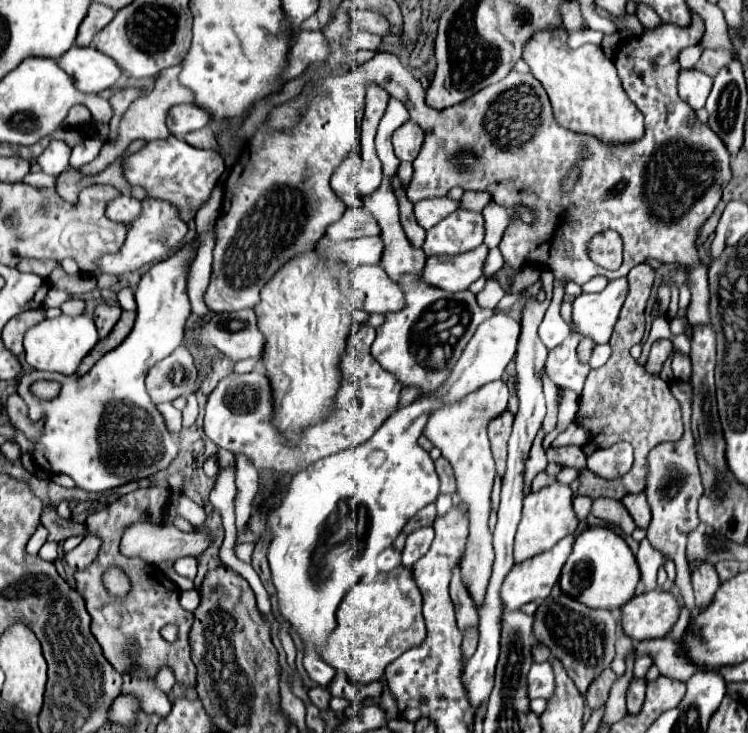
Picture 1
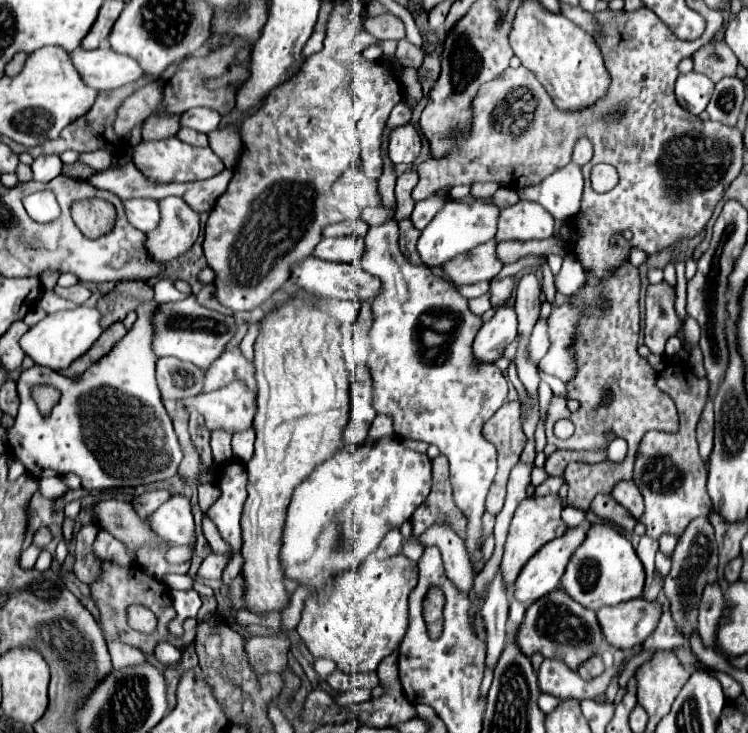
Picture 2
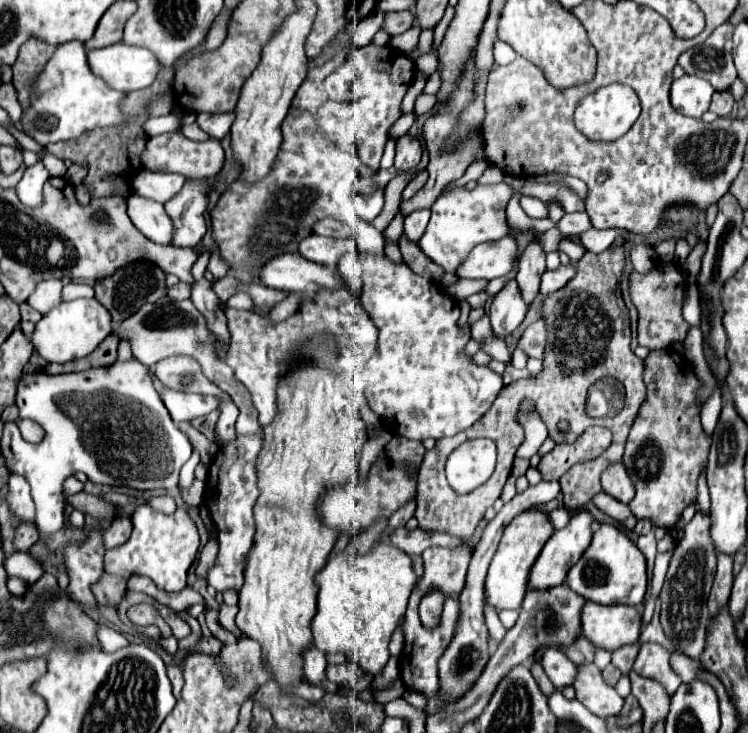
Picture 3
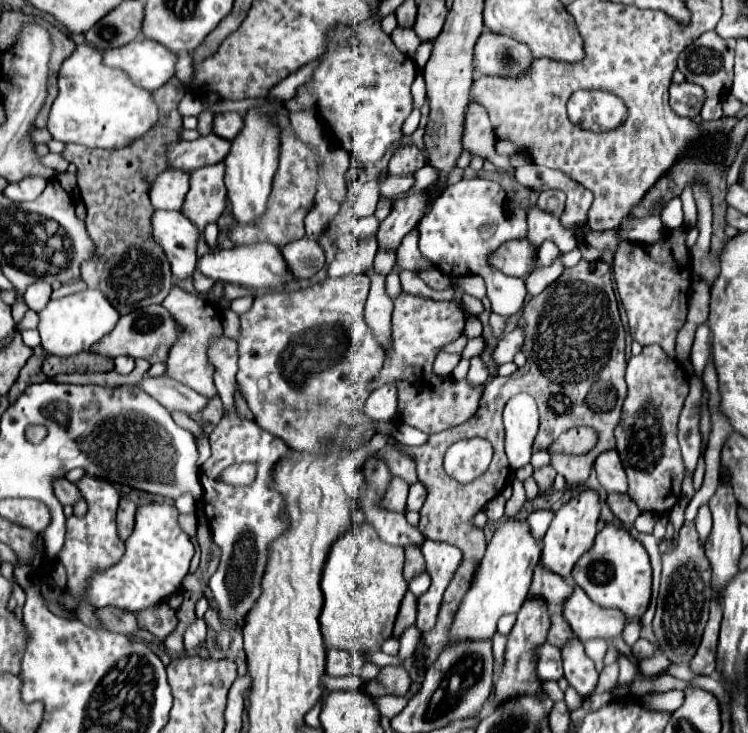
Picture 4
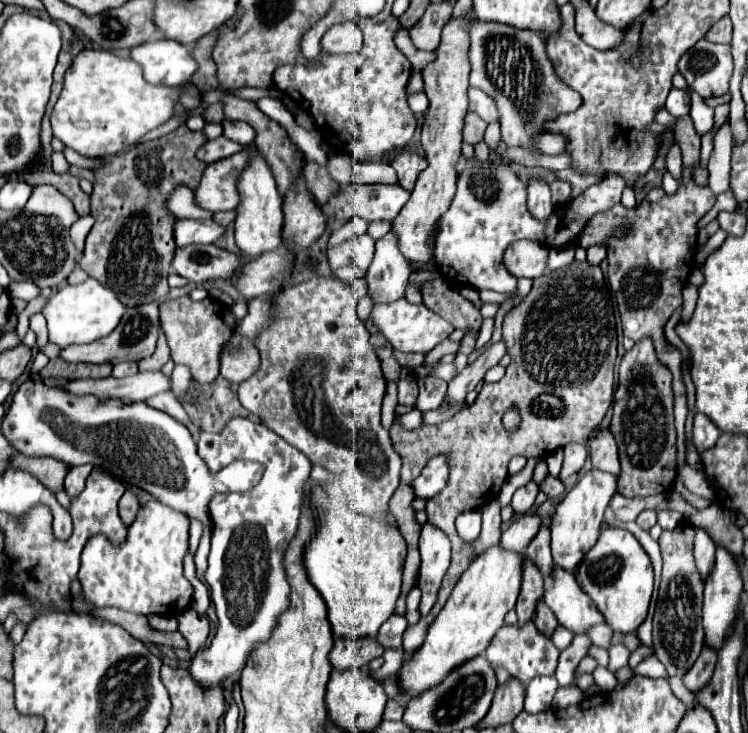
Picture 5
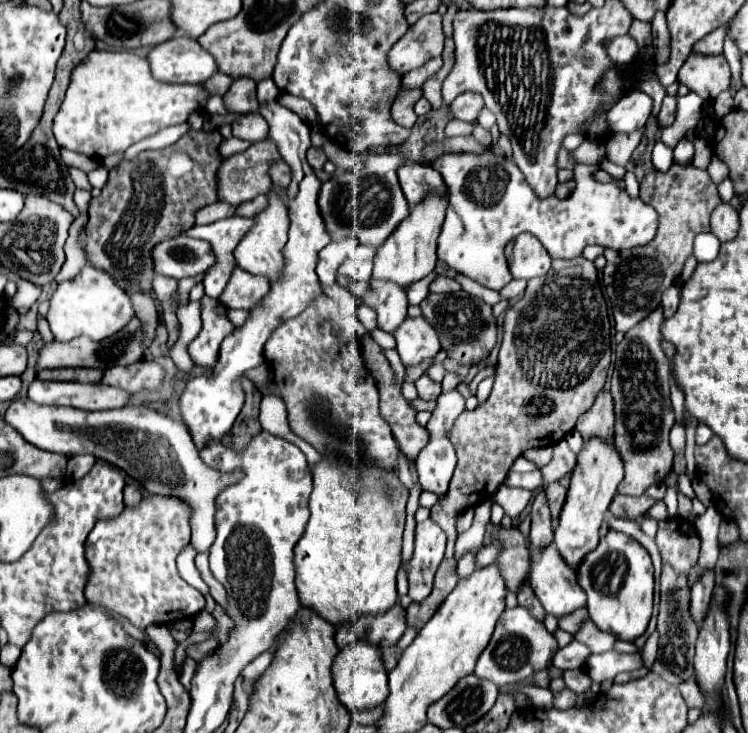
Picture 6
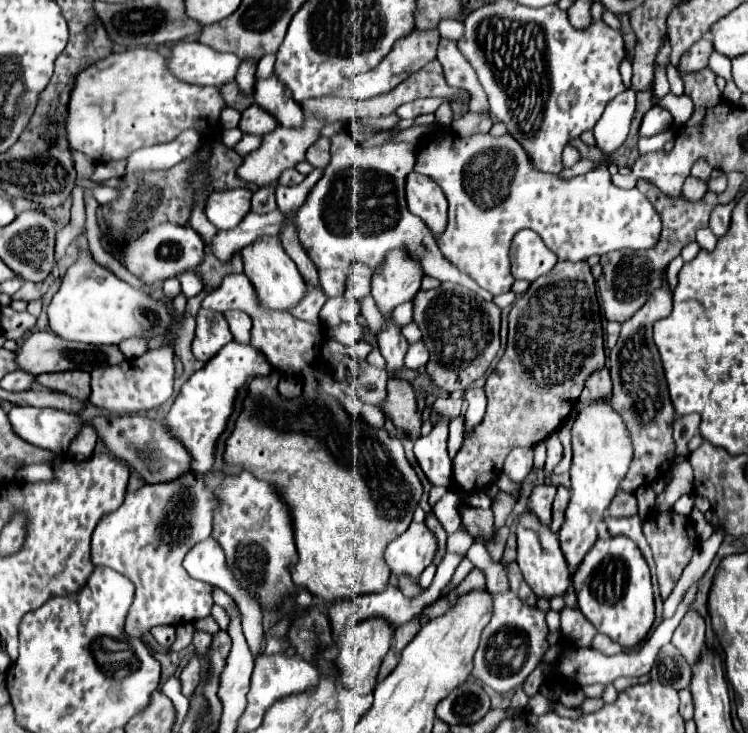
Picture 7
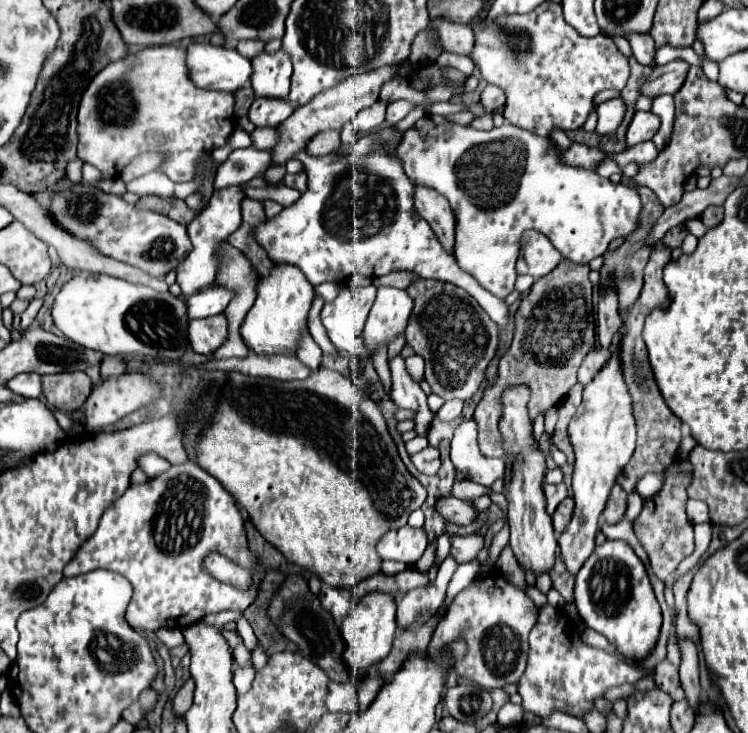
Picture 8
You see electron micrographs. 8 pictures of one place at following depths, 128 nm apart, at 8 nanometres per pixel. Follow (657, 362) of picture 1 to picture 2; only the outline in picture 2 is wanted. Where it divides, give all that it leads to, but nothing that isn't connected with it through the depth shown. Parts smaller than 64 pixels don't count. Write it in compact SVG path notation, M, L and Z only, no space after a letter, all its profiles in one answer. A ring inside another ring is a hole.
M668 282L648 286L646 290L646 326L644 326L644 344L652 354L664 354L666 340L676 336L682 328L682 320L674 308L676 292Z

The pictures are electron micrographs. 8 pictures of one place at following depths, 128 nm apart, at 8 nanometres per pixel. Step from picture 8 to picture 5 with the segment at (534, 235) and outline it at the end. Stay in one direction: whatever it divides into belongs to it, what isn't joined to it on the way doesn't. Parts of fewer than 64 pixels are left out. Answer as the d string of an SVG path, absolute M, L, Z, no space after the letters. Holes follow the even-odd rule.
M532 240L512 242L504 252L504 266L516 278L538 278L548 266L548 248Z

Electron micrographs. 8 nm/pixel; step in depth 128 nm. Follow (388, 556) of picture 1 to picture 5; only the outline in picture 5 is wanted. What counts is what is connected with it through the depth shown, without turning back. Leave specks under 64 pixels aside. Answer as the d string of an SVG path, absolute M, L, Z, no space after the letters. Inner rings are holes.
M438 454L426 462L422 474L412 482L412 488L416 498L432 498L436 496L436 492L446 488L446 484L448 484L448 456Z

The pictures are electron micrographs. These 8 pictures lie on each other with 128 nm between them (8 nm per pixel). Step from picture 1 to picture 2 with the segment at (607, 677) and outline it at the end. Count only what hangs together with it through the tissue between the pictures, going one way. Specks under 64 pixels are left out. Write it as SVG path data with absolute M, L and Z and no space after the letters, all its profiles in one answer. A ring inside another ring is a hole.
M598 654L590 656L586 662L582 662L582 664L580 664L578 672L580 672L580 676L584 676L586 680L590 680L590 678L598 676L600 672L604 672L604 664L602 664L602 658L600 658Z

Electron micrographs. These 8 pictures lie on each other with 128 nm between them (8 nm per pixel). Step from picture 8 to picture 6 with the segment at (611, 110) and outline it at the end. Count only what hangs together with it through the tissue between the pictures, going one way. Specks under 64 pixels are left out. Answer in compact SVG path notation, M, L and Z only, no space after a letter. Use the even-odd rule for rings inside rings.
M490 146L480 154L474 152L446 154L436 162L432 162L432 168L442 174L450 200L446 210L446 220L438 236L438 258L444 260L450 268L456 268L464 276L470 276L478 284L488 286L492 290L502 290L512 280L512 274L504 258L504 246L522 232L534 234L544 244L544 248L550 252L552 258L562 258L562 260L582 256L582 250L590 244L612 250L630 250L646 246L654 240L658 232L658 212L650 204L646 204L642 198L628 196L626 190L620 190L614 184L602 184L594 178L594 174L602 170L600 162L590 166L586 164L576 166L580 168L580 172L576 172L576 188L566 200L558 200L556 196L538 198L530 188L530 184L526 182L520 168L516 166L516 162L508 158L498 146Z

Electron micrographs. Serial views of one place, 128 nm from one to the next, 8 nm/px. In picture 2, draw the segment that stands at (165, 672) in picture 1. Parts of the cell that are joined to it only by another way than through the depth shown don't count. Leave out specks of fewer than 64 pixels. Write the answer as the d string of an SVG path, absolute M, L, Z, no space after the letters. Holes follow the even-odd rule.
M160 642L156 648L154 648L154 656L156 660L160 660L164 666L168 664L176 664L180 660L180 650L176 646L172 646L170 642Z

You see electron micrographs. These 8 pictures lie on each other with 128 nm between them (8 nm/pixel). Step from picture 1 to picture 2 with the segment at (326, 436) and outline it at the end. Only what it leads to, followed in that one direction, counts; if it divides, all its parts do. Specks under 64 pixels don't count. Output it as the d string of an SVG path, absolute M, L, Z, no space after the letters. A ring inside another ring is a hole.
M360 370L356 382L350 386L350 400L352 400L352 414L348 432L344 432L344 436L350 446L358 446L366 440L368 426L376 416L376 412L372 412L372 386L368 382L366 370ZM232 382L220 390L178 400L178 406L188 408L190 412L200 412L210 430L222 428L228 432L238 432L252 426L256 414L256 396L252 396L244 384Z

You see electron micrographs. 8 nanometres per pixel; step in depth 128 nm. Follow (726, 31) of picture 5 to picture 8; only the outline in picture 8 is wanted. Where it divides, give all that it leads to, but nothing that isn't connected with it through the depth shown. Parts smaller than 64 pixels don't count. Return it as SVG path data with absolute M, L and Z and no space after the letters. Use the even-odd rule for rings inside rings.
M674 60L666 66L656 66L650 78L642 84L640 94L648 96L650 100L662 94L676 94L684 82L686 72L688 72L688 64L682 60Z

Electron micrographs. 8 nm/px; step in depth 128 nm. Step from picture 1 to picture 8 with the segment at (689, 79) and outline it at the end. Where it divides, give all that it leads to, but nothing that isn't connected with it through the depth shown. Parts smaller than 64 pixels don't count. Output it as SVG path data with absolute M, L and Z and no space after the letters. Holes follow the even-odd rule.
M636 112L628 130L626 130L626 146L636 146L640 142L652 140L652 136L658 132L660 120L652 112Z

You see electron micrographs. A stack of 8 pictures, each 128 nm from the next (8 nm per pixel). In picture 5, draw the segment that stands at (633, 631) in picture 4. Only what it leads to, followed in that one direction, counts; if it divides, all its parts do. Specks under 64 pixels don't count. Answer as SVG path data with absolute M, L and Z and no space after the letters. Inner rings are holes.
M622 644L612 646L612 648L608 650L608 654L610 654L610 662L608 662L608 666L606 666L606 668L608 668L610 672L616 672L616 670L620 670L620 668L628 666L630 650L628 650L628 648L624 648Z

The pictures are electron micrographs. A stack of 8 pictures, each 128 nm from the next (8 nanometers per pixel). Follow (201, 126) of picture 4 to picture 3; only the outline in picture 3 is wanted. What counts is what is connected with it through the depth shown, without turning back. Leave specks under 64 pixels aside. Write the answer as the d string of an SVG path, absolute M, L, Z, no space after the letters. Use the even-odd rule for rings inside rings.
M190 124L190 126L182 126L182 134L190 140L208 140L210 136L198 126L198 124Z

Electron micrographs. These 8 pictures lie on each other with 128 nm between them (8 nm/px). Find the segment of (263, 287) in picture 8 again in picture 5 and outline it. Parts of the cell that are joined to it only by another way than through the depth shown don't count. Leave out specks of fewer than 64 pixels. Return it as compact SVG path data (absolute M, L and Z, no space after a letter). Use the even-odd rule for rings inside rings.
M258 152L248 162L246 172L240 176L240 204L236 208L236 246L240 248L242 256L258 258L266 252L274 252L280 248L280 236L284 228L284 212L282 212L282 196L276 190L274 176L268 164L258 156Z

